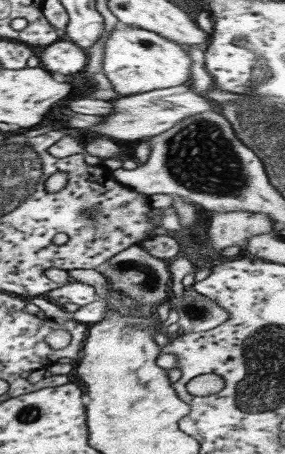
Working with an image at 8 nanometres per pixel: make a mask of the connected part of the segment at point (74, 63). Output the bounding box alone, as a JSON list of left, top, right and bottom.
[38,39,87,75]

